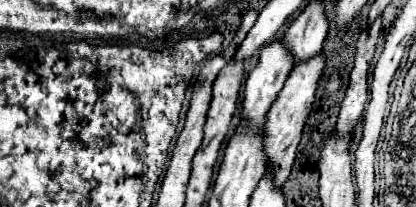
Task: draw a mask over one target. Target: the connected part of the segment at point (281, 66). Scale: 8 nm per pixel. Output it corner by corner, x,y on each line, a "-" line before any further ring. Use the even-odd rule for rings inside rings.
278,38
260,50
258,64
248,74
244,84
242,120
248,120
256,126
262,126
266,122
266,114
282,90
292,64
294,58
284,46
284,38

